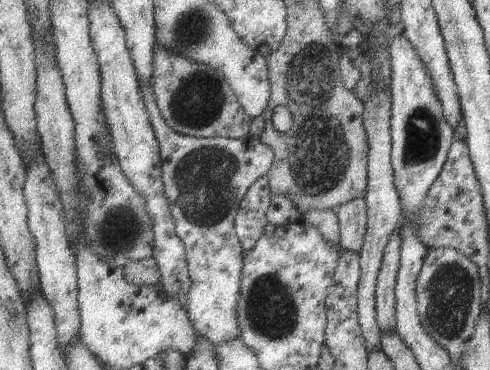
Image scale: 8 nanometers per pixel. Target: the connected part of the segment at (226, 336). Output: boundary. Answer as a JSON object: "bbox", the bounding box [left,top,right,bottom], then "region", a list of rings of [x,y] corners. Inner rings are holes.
{"bbox":[142,82,275,346],"region":[[[153,82],[142,84],[142,94],[148,114],[150,115],[150,122],[154,127],[156,138],[160,145],[160,154],[162,156],[162,180],[164,183],[164,190],[168,202],[170,203],[171,213],[174,215],[176,221],[176,230],[178,236],[183,240],[186,247],[186,256],[188,259],[188,266],[190,267],[190,276],[192,281],[190,300],[188,302],[187,310],[189,319],[194,324],[195,331],[199,335],[203,335],[210,339],[215,346],[228,342],[232,339],[237,339],[240,336],[239,320],[238,320],[238,303],[242,291],[242,277],[244,268],[244,249],[242,248],[242,240],[239,239],[238,231],[236,230],[236,218],[242,209],[242,203],[246,198],[247,192],[259,181],[259,178],[268,175],[269,170],[274,166],[275,154],[274,151],[262,142],[261,138],[254,135],[248,136],[246,139],[229,139],[227,137],[193,137],[190,135],[181,135],[175,131],[173,127],[168,126],[166,119],[162,116],[162,111],[159,109],[156,93],[154,92]]]}

